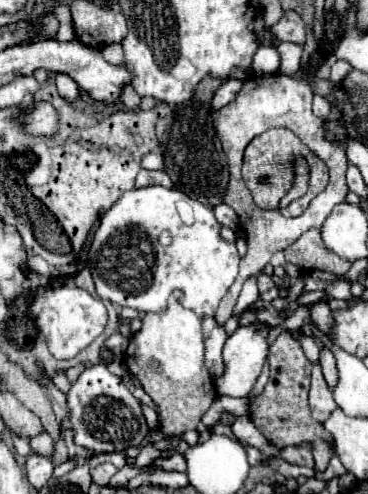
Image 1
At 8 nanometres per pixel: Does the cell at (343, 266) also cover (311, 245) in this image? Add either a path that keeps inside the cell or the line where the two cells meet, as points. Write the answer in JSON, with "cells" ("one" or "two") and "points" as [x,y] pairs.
{"cells":"one","points":[[327,261]]}

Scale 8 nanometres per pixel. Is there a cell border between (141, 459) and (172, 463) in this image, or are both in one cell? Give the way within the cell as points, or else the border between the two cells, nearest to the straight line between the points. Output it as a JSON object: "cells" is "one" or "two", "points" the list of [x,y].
{"cells":"two","points":[[150,465],[151,462],[153,462],[155,459],[159,457],[165,457]]}

